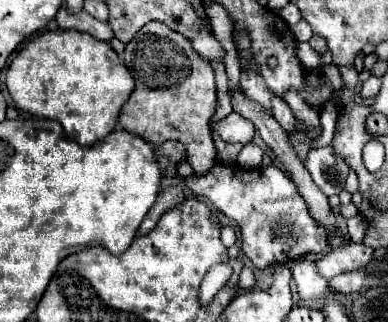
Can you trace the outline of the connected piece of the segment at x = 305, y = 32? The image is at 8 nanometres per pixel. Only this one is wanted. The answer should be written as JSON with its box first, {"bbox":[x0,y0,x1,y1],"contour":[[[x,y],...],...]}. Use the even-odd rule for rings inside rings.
{"bbox":[291,21,311,43],"contour":[[[299,21],[297,25],[293,25],[291,27],[291,33],[295,35],[295,41],[297,43],[301,43],[301,41],[309,41],[311,39],[311,27],[309,27],[309,23],[307,21]]]}

